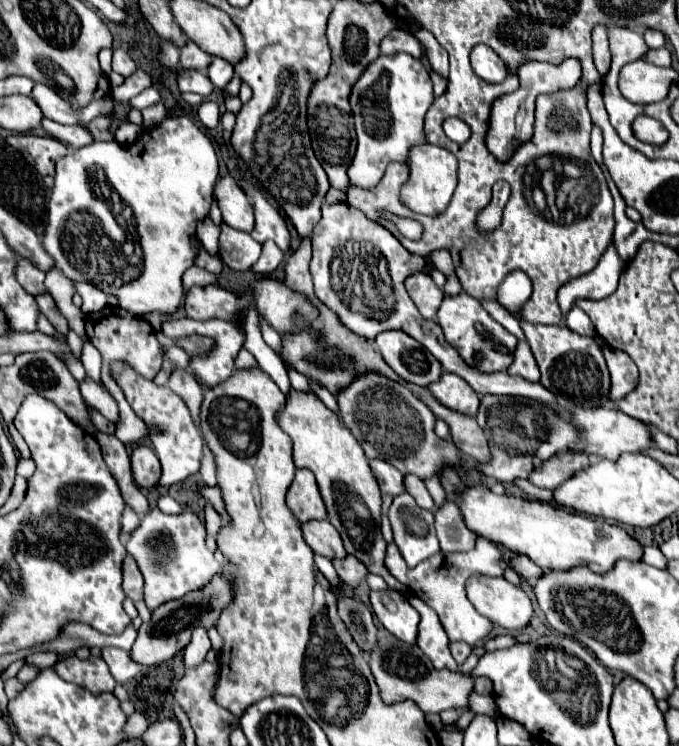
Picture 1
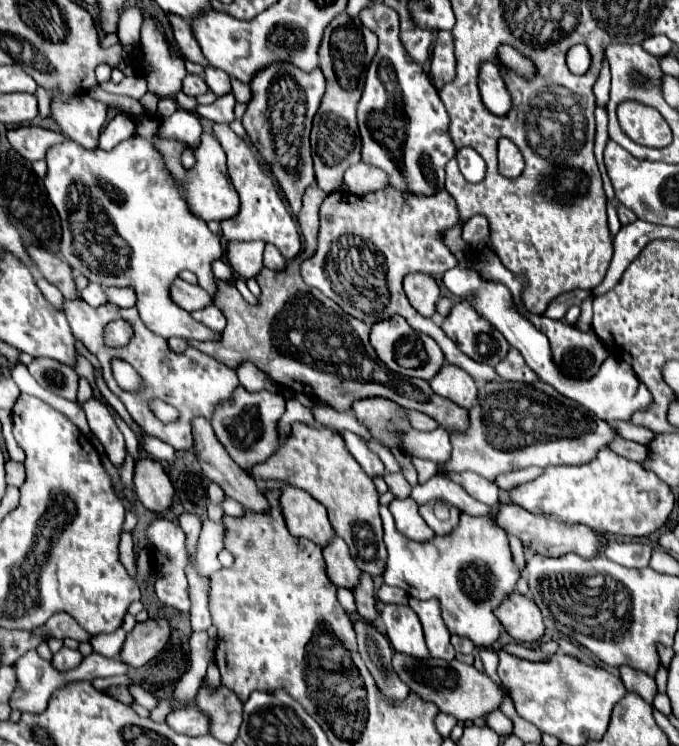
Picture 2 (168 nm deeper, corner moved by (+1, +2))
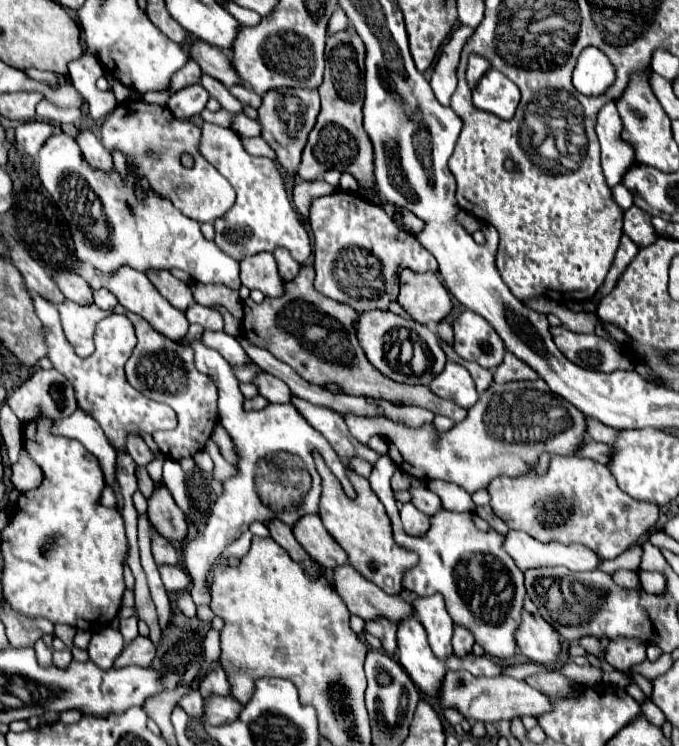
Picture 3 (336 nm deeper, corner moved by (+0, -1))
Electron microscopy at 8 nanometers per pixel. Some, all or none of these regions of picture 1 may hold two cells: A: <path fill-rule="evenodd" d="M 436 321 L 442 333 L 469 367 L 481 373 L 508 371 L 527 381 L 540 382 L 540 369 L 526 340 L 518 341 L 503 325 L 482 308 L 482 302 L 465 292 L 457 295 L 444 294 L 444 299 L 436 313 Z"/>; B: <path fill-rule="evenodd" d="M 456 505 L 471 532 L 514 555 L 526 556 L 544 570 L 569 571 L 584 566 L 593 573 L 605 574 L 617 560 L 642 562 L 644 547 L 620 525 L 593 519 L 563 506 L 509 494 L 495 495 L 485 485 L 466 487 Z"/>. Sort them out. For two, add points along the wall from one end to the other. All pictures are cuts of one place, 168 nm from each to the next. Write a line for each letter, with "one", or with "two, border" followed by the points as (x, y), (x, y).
A: two, border (518, 341), (514, 348), (513, 360), (507, 370)
B: one

